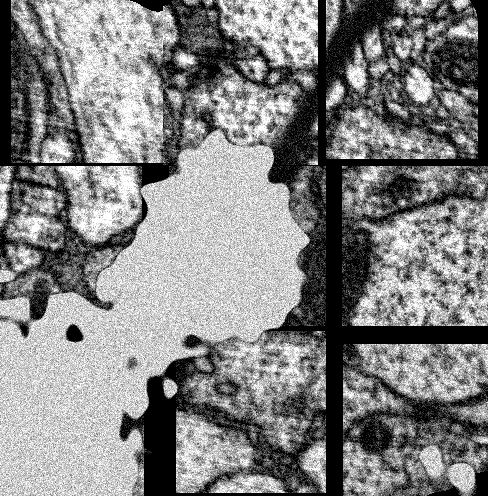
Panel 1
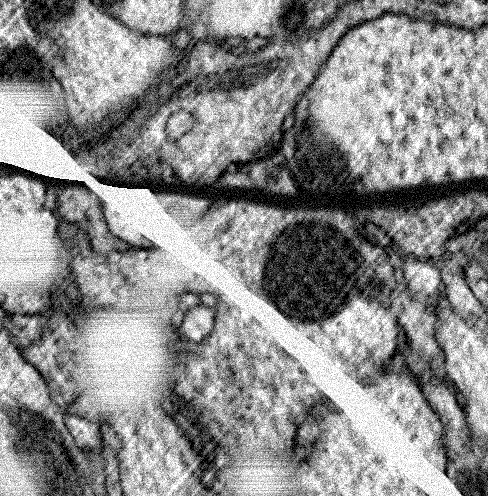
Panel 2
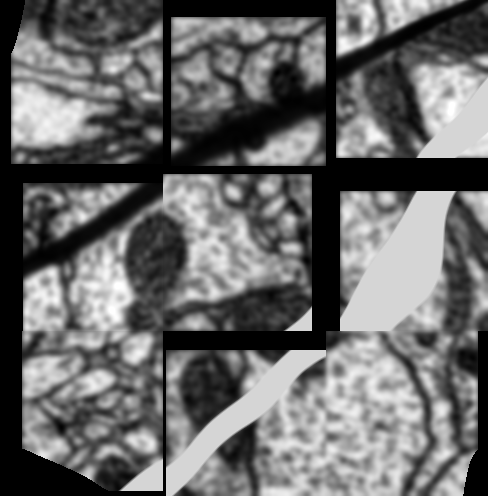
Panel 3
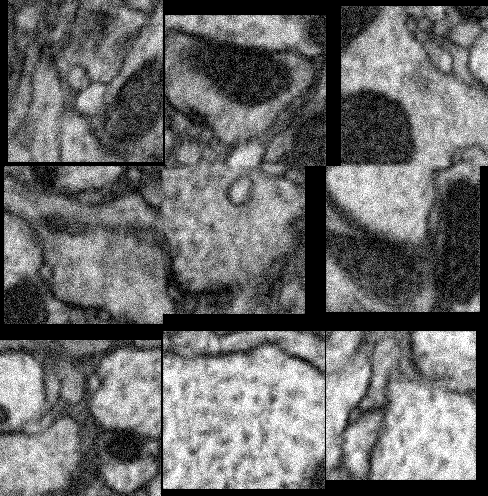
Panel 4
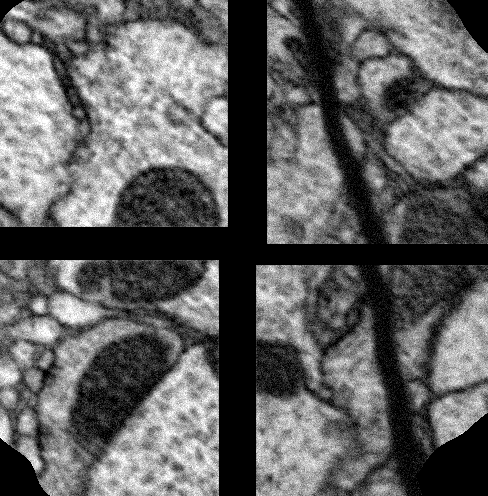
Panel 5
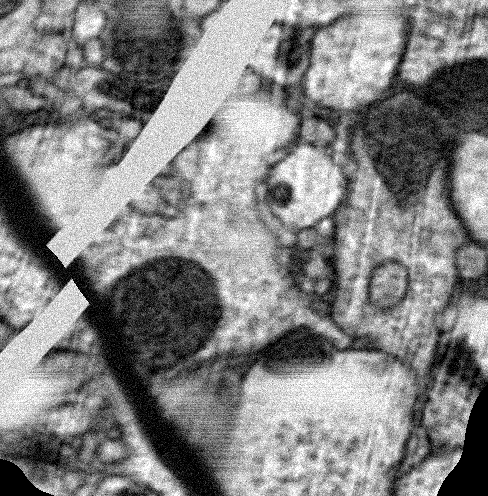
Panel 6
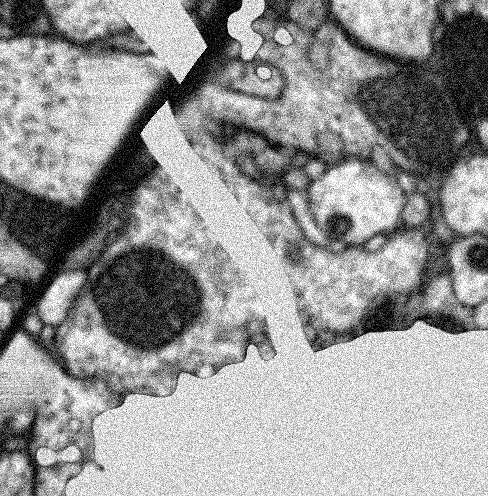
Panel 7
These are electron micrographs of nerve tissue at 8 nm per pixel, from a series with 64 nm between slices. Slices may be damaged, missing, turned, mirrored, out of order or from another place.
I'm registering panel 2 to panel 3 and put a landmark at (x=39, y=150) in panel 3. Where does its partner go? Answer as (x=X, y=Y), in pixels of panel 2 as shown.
(x=191, y=478)

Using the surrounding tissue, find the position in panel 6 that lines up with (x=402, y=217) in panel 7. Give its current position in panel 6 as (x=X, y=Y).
(x=305, y=140)

